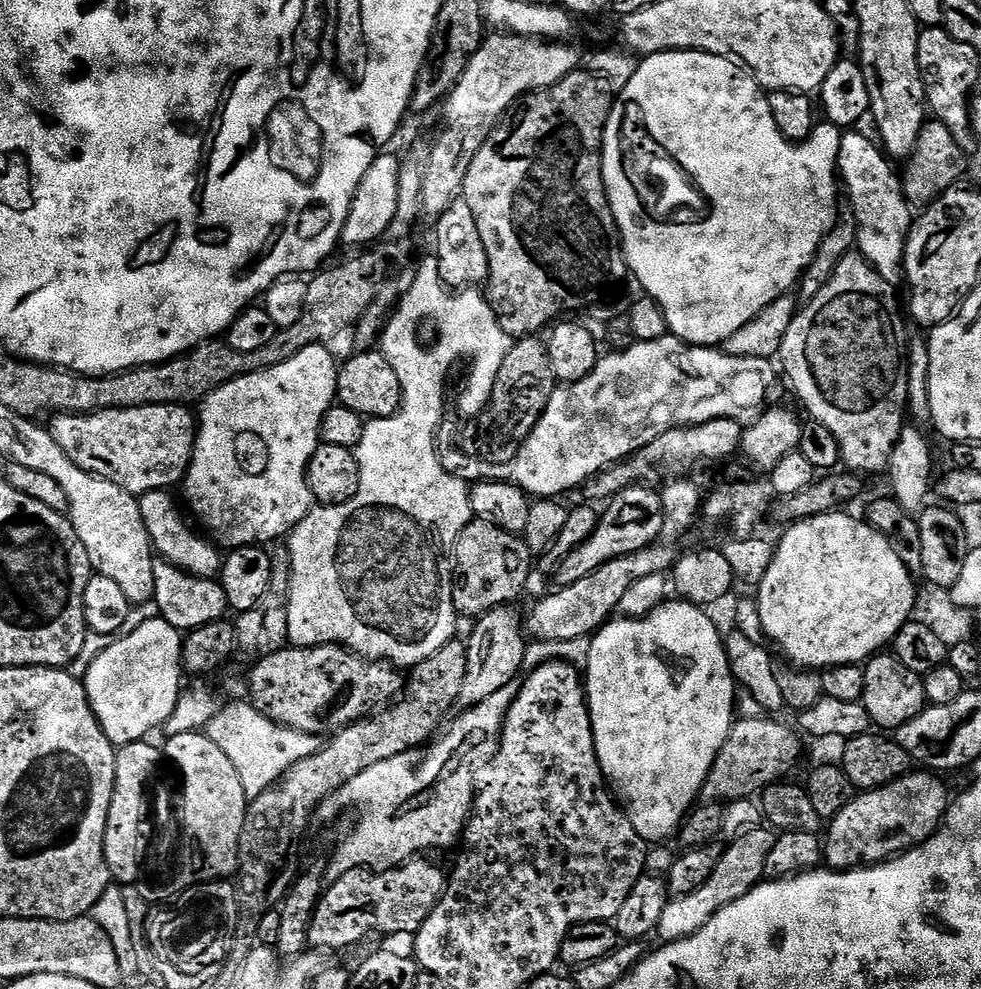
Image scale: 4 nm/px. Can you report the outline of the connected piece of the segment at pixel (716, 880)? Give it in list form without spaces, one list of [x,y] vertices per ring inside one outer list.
[[[764,826],[749,828],[748,831],[741,832],[725,847],[718,866],[714,866],[714,874],[710,874],[710,879],[703,886],[698,886],[698,890],[694,890],[692,894],[672,896],[669,899],[666,910],[662,910],[662,916],[658,918],[655,935],[661,936],[659,939],[664,942],[692,936],[706,922],[710,922],[710,918],[718,914],[718,910],[722,910],[730,902],[745,896],[750,889],[761,883],[766,876],[766,858],[772,849],[773,839],[773,833]]]

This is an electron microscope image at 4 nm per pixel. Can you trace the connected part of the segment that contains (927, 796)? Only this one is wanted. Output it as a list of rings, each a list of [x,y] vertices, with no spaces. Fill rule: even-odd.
[[[912,770],[881,788],[861,791],[848,805],[827,825],[828,837],[822,840],[822,856],[827,867],[832,870],[851,870],[861,866],[883,864],[918,844],[923,844],[936,831],[945,812],[950,807],[948,788],[939,775],[928,770]]]

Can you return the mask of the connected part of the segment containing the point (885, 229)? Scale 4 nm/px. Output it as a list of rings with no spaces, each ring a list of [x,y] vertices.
[[[848,130],[841,135],[836,163],[843,191],[844,188],[848,191],[848,200],[852,203],[850,215],[856,220],[856,248],[886,282],[896,286],[904,280],[904,251],[914,212],[904,196],[897,169],[896,172],[892,169],[893,161],[873,137],[872,141],[856,131],[860,130]]]

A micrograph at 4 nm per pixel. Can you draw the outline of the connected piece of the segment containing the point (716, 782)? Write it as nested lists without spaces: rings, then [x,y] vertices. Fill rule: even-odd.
[[[763,714],[758,717],[743,717],[733,723],[730,734],[714,758],[714,766],[704,783],[703,799],[708,802],[731,802],[747,800],[764,791],[770,784],[775,784],[800,758],[799,731],[787,728],[780,718]]]

